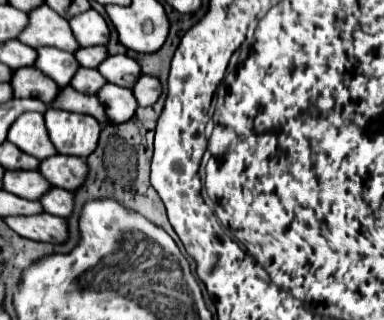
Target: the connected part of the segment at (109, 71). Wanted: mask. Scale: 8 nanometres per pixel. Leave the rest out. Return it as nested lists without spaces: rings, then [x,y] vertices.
[[[108,55],[100,63],[98,71],[106,77],[108,83],[114,83],[120,87],[132,87],[142,75],[140,65],[128,55]]]

